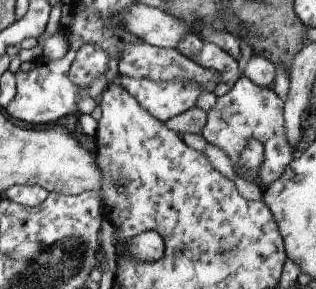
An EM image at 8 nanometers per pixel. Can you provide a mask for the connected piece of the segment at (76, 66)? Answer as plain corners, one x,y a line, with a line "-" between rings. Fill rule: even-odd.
85,44
80,48
70,67
69,77
81,90
101,77
109,65
107,52
99,45

